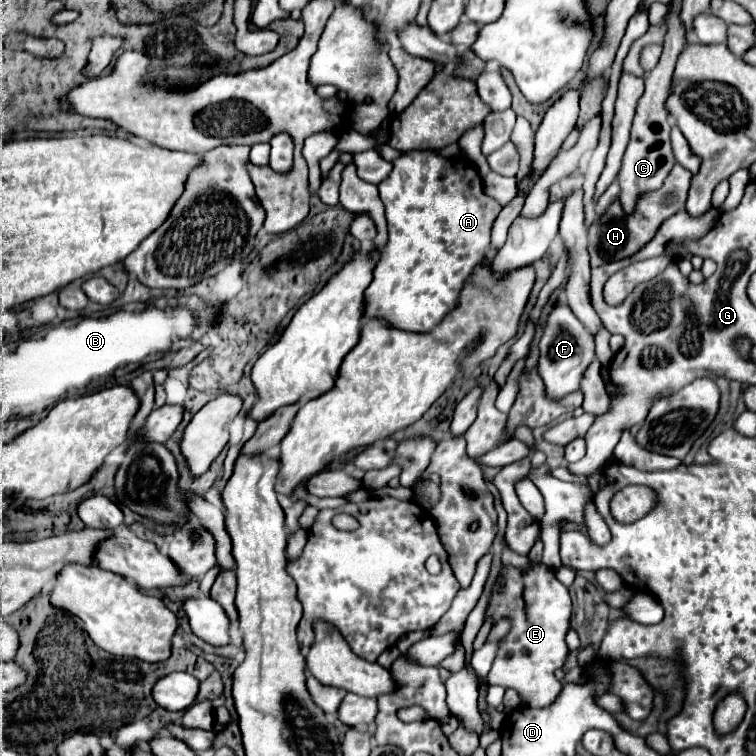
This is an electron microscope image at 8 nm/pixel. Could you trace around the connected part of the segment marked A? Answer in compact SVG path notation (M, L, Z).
M412 150L392 160L392 172L378 184L378 188L380 200L386 206L390 238L374 266L374 280L364 292L364 318L384 320L386 326L406 332L430 332L458 306L466 280L484 260L490 246L490 228L502 206L494 198L486 196L482 190L482 178L468 158L444 158L434 150Z

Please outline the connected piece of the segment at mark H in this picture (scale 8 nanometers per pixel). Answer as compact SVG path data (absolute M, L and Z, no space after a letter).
M676 164L672 168L670 176L666 178L664 186L658 192L650 192L648 196L642 196L642 200L636 206L636 212L630 214L630 216L626 216L620 202L616 200L608 208L608 212L600 218L600 222L588 230L590 264L592 266L602 266L606 262L614 262L614 260L622 260L626 256L632 256L634 252L638 252L638 248L644 248L654 238L654 232L658 232L662 222L666 222L676 212L684 210L688 188L690 188L690 176L692 176L690 170Z

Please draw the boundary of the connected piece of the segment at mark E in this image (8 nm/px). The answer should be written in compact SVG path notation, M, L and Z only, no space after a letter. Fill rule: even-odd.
M532 564L524 572L514 566L502 566L500 576L504 576L506 586L500 590L496 582L486 616L492 616L494 622L502 616L510 618L512 630L500 644L498 656L488 672L488 684L514 688L520 698L528 700L528 706L546 708L548 704L554 704L558 692L562 692L562 682L556 680L554 670L564 668L570 654L564 640L570 630L570 594L544 564Z

